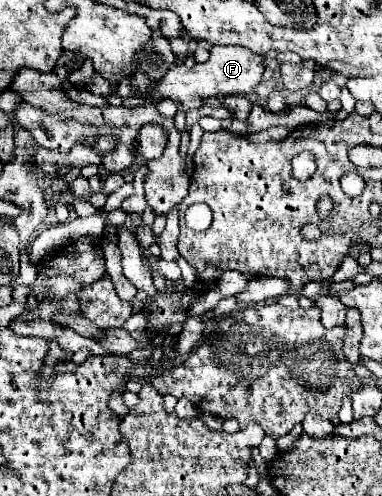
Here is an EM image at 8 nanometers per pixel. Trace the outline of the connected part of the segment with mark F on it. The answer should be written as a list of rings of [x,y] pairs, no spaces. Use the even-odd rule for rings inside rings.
[[[212,47],[210,49],[210,59],[206,63],[196,63],[194,67],[186,67],[186,65],[172,65],[166,75],[154,83],[154,87],[148,87],[152,81],[144,71],[138,71],[132,77],[132,85],[138,87],[140,99],[158,103],[164,99],[172,99],[176,103],[178,109],[182,109],[184,113],[192,111],[192,109],[200,109],[204,105],[204,99],[208,97],[226,97],[226,95],[246,95],[248,91],[252,91],[262,77],[264,71],[264,55],[246,51],[244,47]]]

